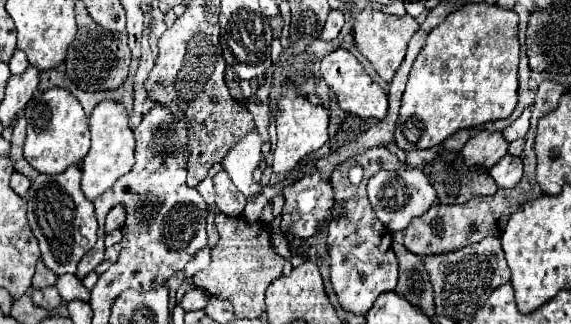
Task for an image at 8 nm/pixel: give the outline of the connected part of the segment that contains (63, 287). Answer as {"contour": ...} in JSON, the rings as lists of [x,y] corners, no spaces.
{"contour":[[[62,274],[56,280],[56,290],[62,296],[62,300],[70,302],[70,300],[90,300],[90,292],[82,286],[82,282],[74,276],[74,274]]]}

